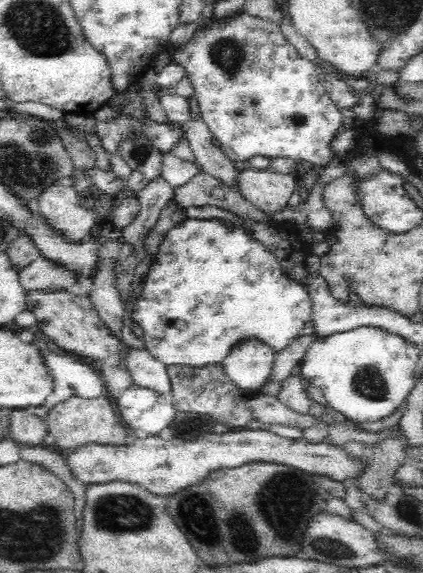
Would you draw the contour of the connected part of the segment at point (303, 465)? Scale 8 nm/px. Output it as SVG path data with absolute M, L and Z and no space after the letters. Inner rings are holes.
M248 429L241 431L224 432L216 434L215 432L203 434L190 440L171 439L165 441L161 437L145 437L145 439L135 439L133 445L90 443L72 448L72 453L66 455L67 467L69 473L83 485L103 484L103 483L130 483L142 487L145 491L163 497L169 498L175 493L179 493L186 487L194 486L204 477L207 477L212 471L223 468L234 468L251 462L276 463L279 465L288 465L313 475L327 475L335 481L342 482L345 478L359 476L365 463L356 463L349 459L348 453L345 453L340 446L327 445L326 443L311 443L304 437L298 439L289 439L280 437L270 429Z

